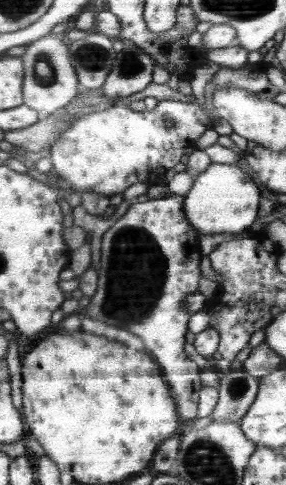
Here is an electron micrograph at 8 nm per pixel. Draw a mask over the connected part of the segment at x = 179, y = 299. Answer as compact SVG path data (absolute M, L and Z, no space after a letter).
M169 194L158 200L148 200L138 203L132 202L127 212L121 216L102 236L102 251L100 269L98 270L98 290L90 298L86 306L87 314L95 320L101 320L105 324L125 328L129 332L141 338L145 345L144 351L153 354L158 359L159 366L163 367L166 382L170 383L171 390L176 394L178 407L182 419L190 420L198 416L198 395L191 396L193 392L199 392L204 386L199 382L199 366L191 362L185 352L185 332L189 322L189 312L186 306L188 297L198 295L198 282L202 277L199 263L202 257L200 249L200 233L191 226L185 218L186 200L183 195Z

